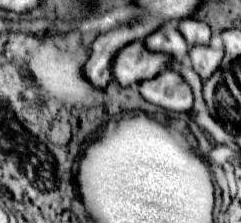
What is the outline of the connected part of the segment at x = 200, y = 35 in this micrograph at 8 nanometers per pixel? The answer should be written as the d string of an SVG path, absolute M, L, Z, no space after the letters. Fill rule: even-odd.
M184 18L178 22L178 32L186 38L188 46L206 46L210 40L210 28L208 24L194 20L194 18Z

